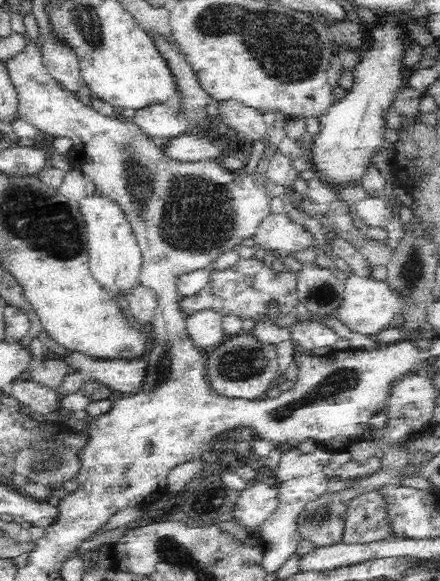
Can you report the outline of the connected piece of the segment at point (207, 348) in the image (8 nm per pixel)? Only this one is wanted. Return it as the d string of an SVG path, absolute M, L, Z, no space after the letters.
M212 310L187 317L186 332L196 350L204 354L216 350L228 339L223 327L223 316Z

